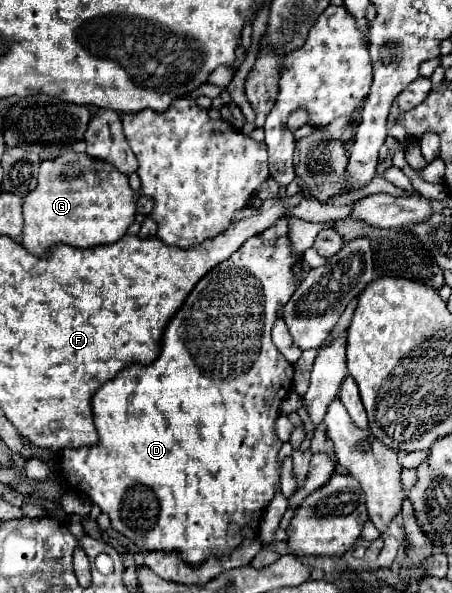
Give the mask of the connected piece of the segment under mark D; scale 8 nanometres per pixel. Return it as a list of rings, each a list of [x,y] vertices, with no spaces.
[[[281,219],[267,231],[263,231],[257,237],[247,239],[239,251],[235,251],[227,261],[219,263],[215,269],[211,269],[187,295],[179,311],[169,319],[161,343],[159,343],[159,355],[149,365],[131,363],[131,367],[125,367],[113,377],[111,381],[103,383],[95,395],[93,395],[93,419],[95,429],[99,435],[99,443],[95,447],[79,447],[79,449],[63,449],[57,459],[61,467],[63,479],[89,495],[89,499],[99,505],[101,513],[109,515],[111,527],[119,533],[123,533],[129,541],[133,541],[141,551],[155,551],[155,549],[173,549],[179,551],[179,555],[189,565],[199,565],[209,555],[225,555],[233,547],[237,547],[243,539],[255,537],[259,531],[261,511],[271,503],[275,489],[279,487],[279,465],[277,465],[277,451],[281,449],[281,441],[275,435],[273,423],[279,415],[279,405],[289,393],[289,387],[293,385],[293,365],[275,349],[271,341],[271,327],[277,317],[277,309],[287,303],[289,295],[295,293],[297,281],[293,279],[291,267],[301,255],[295,255],[289,247],[287,237],[287,219]]]

